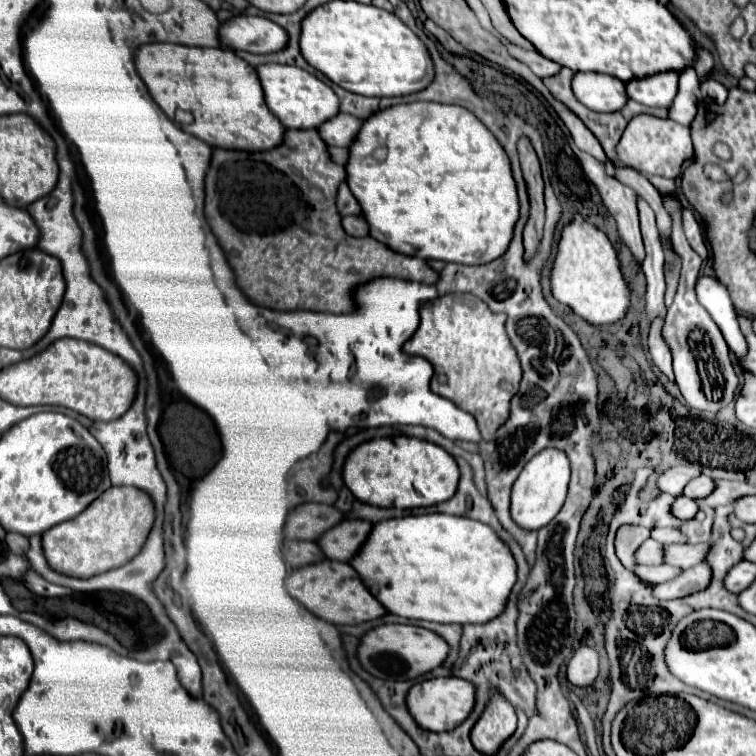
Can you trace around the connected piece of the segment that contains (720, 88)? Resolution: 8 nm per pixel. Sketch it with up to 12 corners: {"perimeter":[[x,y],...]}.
{"perimeter":[[716,79],[702,81],[706,101],[724,103],[728,89]]}

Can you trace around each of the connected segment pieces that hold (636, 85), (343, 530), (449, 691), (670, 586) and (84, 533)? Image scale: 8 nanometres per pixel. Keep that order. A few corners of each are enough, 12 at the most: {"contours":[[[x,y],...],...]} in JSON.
{"contours":[[[662,71],[626,83],[630,99],[670,107],[678,73]],[[344,519],[318,539],[328,559],[350,561],[370,521]],[[460,677],[416,683],[406,705],[428,731],[458,727],[474,707]],[[706,563],[650,585],[656,599],[680,599],[710,583]],[[110,487],[42,535],[54,571],[82,579],[128,563],[154,505]]]}

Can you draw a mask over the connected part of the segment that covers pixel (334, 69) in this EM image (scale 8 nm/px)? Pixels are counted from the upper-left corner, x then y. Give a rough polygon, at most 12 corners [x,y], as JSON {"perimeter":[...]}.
{"perimeter":[[334,1],[302,19],[300,53],[366,97],[434,77],[394,13]]}

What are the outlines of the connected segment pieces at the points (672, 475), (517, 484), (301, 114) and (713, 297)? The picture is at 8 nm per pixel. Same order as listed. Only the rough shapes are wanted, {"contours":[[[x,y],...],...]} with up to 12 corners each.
{"contours":[[[676,465],[658,475],[658,489],[680,495],[700,475],[696,467]],[[540,451],[514,481],[512,521],[540,531],[564,505],[570,463]],[[292,65],[256,67],[268,109],[288,129],[338,113],[336,93]],[[700,275],[694,291],[722,331],[734,359],[748,355],[728,289]]]}

